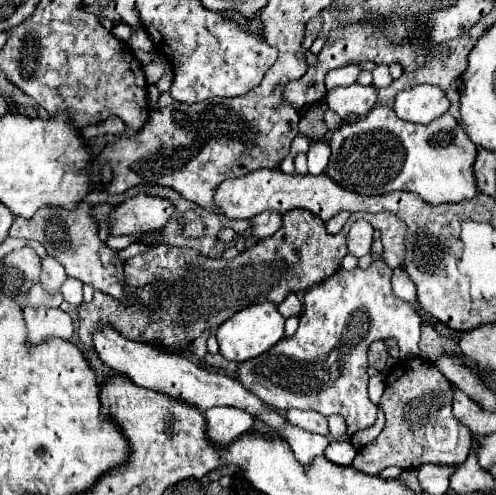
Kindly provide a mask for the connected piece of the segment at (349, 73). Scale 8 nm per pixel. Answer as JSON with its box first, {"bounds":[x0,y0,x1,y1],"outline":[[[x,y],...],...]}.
{"bounds":[325,64,361,90],"outline":[[[351,64],[351,66],[343,66],[343,68],[335,68],[327,74],[325,78],[325,84],[327,84],[327,90],[331,88],[337,88],[337,86],[351,86],[357,82],[357,76],[359,76],[361,68]]]}

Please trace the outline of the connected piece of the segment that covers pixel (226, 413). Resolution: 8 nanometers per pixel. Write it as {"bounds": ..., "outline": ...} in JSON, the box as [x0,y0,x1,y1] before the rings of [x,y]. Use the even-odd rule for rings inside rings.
{"bounds":[205,408,255,446],"outline":[[[209,408],[205,412],[207,420],[207,434],[211,436],[211,442],[223,446],[227,442],[233,442],[239,434],[249,432],[255,424],[255,416],[247,410],[239,408]]]}

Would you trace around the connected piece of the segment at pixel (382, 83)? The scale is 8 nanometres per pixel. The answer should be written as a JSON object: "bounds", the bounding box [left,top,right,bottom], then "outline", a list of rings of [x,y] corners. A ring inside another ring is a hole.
{"bounds":[373,65,393,88],"outline":[[[377,65],[373,70],[373,86],[375,86],[375,88],[385,88],[385,86],[389,86],[391,82],[393,82],[393,78],[391,78],[388,65]]]}

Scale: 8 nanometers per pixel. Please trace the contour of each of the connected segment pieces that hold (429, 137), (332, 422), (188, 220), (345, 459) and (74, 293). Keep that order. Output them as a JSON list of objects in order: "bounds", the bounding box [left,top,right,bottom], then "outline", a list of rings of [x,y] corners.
[{"bounds":[327,106,477,206],"outline":[[[377,106],[365,118],[343,124],[339,130],[333,132],[331,138],[331,160],[327,166],[327,176],[331,176],[339,186],[357,194],[383,194],[383,192],[415,192],[425,202],[439,206],[439,204],[453,204],[473,198],[477,190],[477,180],[473,174],[473,164],[477,158],[477,146],[467,138],[465,130],[459,122],[447,112],[441,118],[433,120],[431,124],[411,124],[399,120],[391,108]]]},{"bounds":[328,415,347,438],"outline":[[[331,415],[328,418],[330,434],[333,438],[343,438],[347,434],[347,424],[340,415]]]},{"bounds":[183,212,205,238],"outline":[[[185,212],[183,218],[185,218],[185,230],[183,230],[185,236],[195,236],[195,238],[203,236],[205,230],[203,230],[203,224],[201,224],[201,220],[199,220],[197,214],[193,214],[193,212]]]},{"bounds":[325,438,355,466],"outline":[[[343,438],[343,440],[331,440],[327,450],[325,450],[325,458],[331,460],[333,464],[339,466],[351,466],[353,456],[355,456],[355,446],[351,444],[351,440]]]},{"bounds":[63,278,83,306],"outline":[[[67,278],[63,284],[63,298],[65,302],[79,306],[79,302],[83,302],[83,282],[77,278]]]}]

